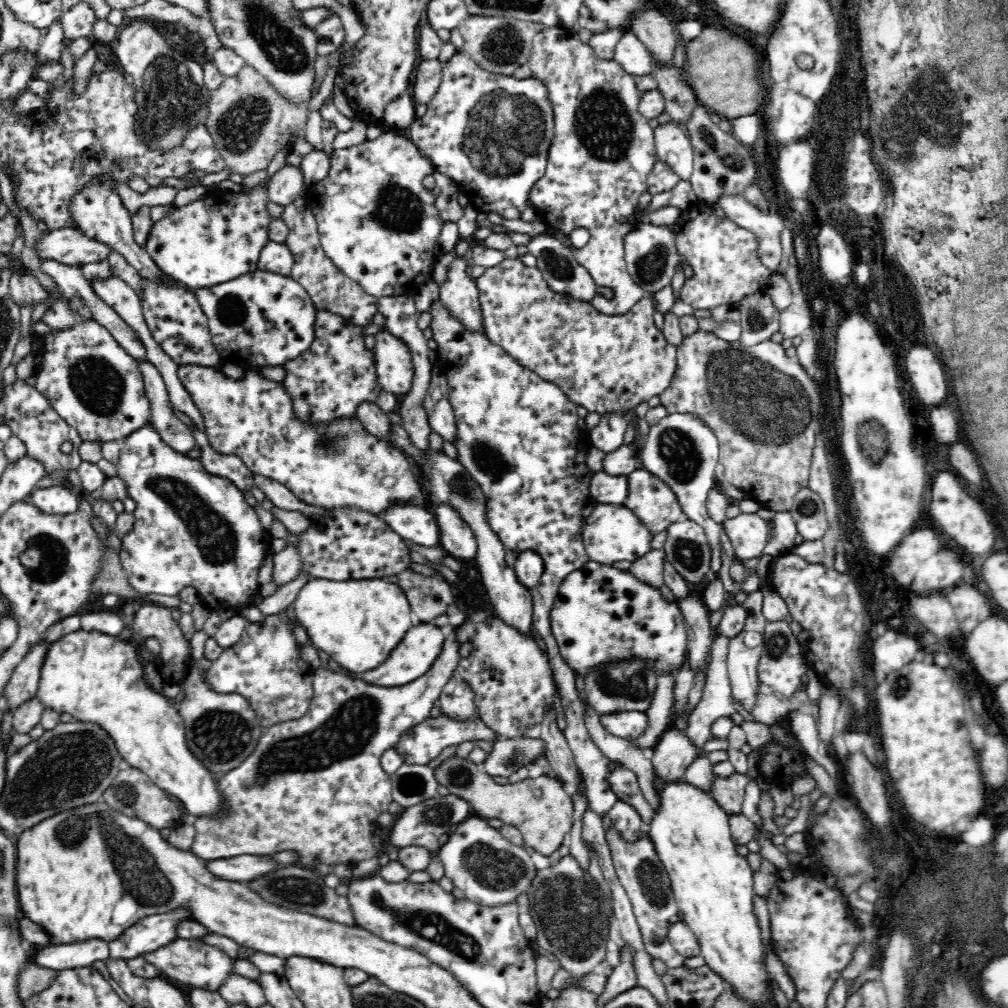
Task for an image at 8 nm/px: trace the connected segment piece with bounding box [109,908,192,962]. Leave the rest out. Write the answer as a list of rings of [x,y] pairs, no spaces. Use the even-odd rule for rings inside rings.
[[[187,908],[145,916],[109,942],[109,956],[127,962],[145,952],[154,952],[176,940],[176,925],[184,920],[192,920]]]

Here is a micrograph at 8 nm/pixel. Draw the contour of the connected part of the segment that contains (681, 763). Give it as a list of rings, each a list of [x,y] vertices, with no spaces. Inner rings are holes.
[[[673,728],[662,734],[649,755],[655,773],[653,787],[657,792],[660,792],[664,788],[664,784],[685,780],[685,771],[690,767],[690,764],[698,756],[706,756],[706,752],[704,750],[700,751],[698,746],[694,745],[694,742],[686,736],[685,731],[678,731],[678,728]]]

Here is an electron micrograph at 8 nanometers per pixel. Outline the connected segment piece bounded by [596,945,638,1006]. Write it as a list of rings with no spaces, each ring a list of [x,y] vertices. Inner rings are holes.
[[[624,945],[624,947],[619,950],[619,955],[620,964],[618,964],[618,966],[614,968],[613,973],[608,976],[603,993],[596,998],[598,1006],[612,1000],[615,996],[622,994],[622,992],[636,987],[636,984],[638,984],[632,947]]]

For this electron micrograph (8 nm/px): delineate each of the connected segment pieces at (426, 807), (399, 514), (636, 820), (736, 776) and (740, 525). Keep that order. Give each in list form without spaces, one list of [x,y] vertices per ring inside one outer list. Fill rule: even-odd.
[[[442,791],[436,797],[410,806],[410,808],[406,808],[401,813],[400,818],[392,824],[392,832],[388,836],[390,846],[398,846],[400,849],[417,846],[430,851],[430,862],[425,870],[430,874],[433,881],[438,882],[445,875],[444,866],[437,856],[440,848],[438,839],[442,834],[447,834],[450,826],[454,826],[454,824],[460,825],[466,818],[473,816],[475,816],[475,813],[468,801],[462,798],[455,798]]]
[[[392,504],[388,510],[382,512],[382,518],[405,540],[428,546],[428,548],[438,548],[441,546],[440,529],[436,522],[435,514],[431,509],[424,506],[414,506],[413,504]]]
[[[618,799],[609,810],[613,828],[621,835],[622,840],[634,843],[646,830],[646,824],[631,804]]]
[[[751,756],[747,773],[741,774],[736,771],[725,778],[712,776],[711,795],[729,816],[741,814],[744,788],[750,780],[757,778],[758,770],[759,762],[755,756]]]
[[[741,513],[722,523],[731,540],[735,556],[740,560],[750,560],[761,556],[768,544],[768,523],[757,513]]]

